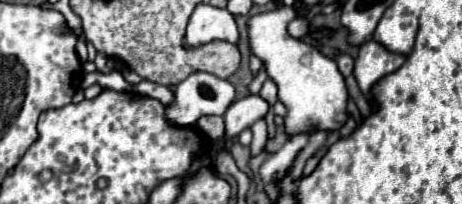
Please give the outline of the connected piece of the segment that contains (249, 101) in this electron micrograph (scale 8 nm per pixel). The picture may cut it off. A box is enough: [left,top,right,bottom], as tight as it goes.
[225,95,269,137]

